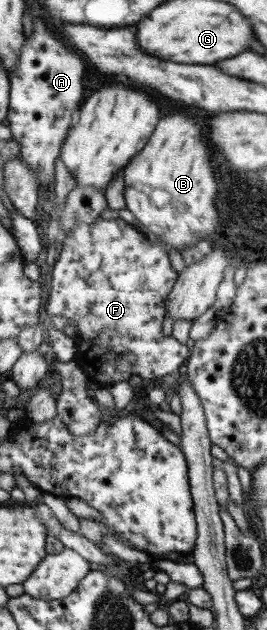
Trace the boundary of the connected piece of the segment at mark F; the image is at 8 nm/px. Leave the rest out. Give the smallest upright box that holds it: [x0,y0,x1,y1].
[45,218,192,387]

